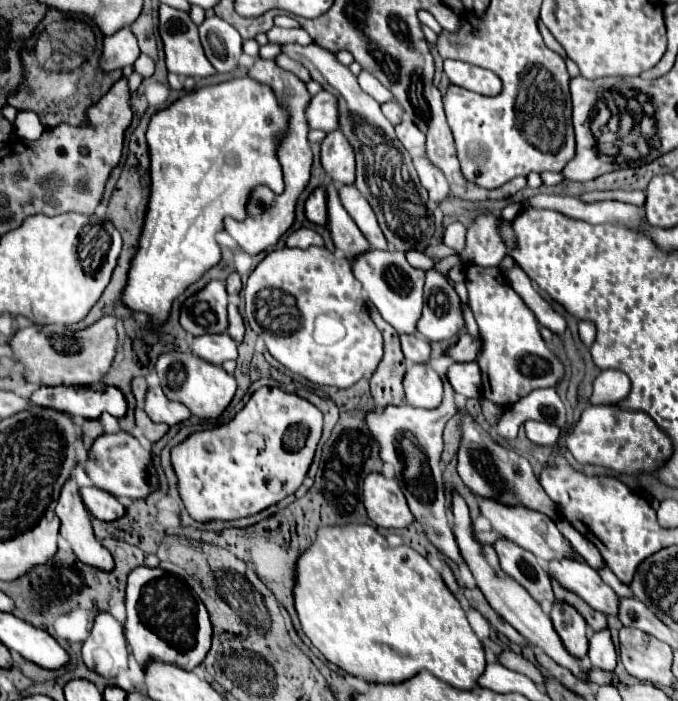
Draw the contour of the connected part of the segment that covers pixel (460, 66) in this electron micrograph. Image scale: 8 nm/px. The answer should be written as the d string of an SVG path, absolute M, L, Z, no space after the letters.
M444 60L444 72L452 84L458 84L484 96L494 96L500 90L500 80L490 70L470 66L468 62Z

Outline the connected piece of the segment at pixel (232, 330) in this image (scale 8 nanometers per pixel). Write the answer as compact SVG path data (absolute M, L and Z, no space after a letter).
M234 304L228 306L228 334L236 342L242 342L242 338L244 338L244 322L242 322L242 316L238 314L238 308Z

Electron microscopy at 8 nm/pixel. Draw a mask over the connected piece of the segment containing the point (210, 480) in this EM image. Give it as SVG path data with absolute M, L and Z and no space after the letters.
M262 386L228 424L194 432L172 448L170 460L178 476L178 492L184 508L196 522L238 520L256 516L258 512L278 504L280 500L296 492L312 464L320 436L322 412L314 404L280 388Z

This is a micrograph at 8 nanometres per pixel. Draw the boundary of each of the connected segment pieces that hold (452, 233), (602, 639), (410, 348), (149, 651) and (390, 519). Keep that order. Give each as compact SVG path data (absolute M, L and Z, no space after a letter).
M460 222L450 224L444 234L444 244L460 254L466 248L466 228Z
M608 630L590 632L588 642L590 642L588 658L590 658L592 666L600 668L600 670L606 670L606 672L614 672L614 668L616 668L616 650L612 646L610 632Z
M400 334L400 344L402 344L402 352L404 352L408 364L428 362L430 344L422 336L418 336L418 334Z
M138 566L132 570L126 586L126 614L128 618L124 624L124 634L132 656L142 670L152 658L174 664L182 670L194 670L198 664L202 664L206 652L210 650L212 624L208 610L186 580L172 572L148 566Z
M372 472L364 480L362 494L370 520L380 528L406 528L414 516L394 478Z

